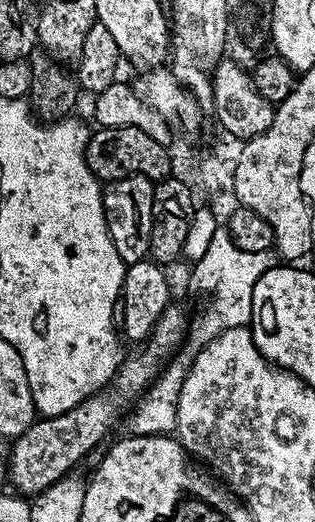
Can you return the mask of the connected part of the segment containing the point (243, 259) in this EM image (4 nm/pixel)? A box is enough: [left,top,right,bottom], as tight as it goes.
[146,226,276,435]

